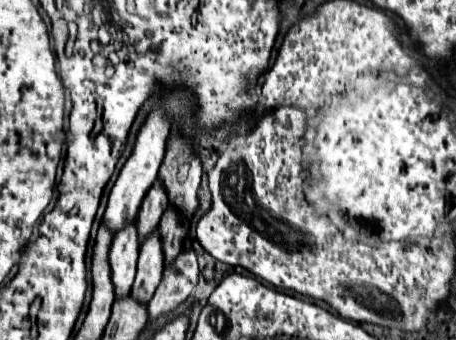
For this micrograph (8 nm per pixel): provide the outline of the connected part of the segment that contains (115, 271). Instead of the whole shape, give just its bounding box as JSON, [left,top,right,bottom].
[109,220,139,296]

